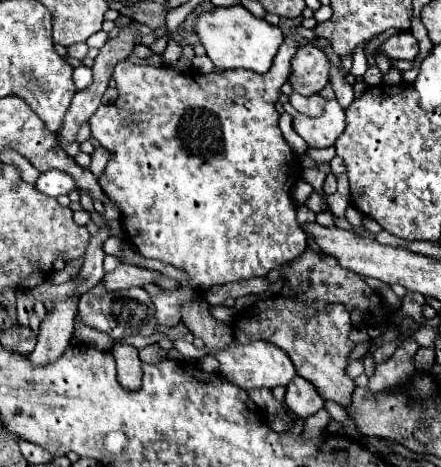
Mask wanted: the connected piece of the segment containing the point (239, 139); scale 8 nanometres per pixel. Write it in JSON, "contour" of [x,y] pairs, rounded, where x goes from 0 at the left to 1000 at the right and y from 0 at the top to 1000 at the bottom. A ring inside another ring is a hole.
{"contour":[[[644,86],[644,94],[635,99],[617,146],[603,158],[580,158],[571,150],[508,150],[508,154],[476,154],[476,158],[454,158],[444,150],[426,150],[426,154],[404,154],[385,141],[331,141],[331,137],[299,137],[290,128],[268,133],[254,167],[263,171],[263,193],[268,193],[268,210],[254,223],[231,223],[204,253],[204,274],[213,296],[249,325],[249,343],[240,351],[240,364],[231,368],[231,377],[222,381],[227,403],[236,407],[236,415],[245,424],[254,424],[254,433],[272,445],[277,454],[277,475],[286,484],[286,497],[295,505],[295,518],[313,531],[317,544],[327,544],[331,552],[354,552],[367,561],[381,561],[408,578],[417,578],[440,604],[435,608],[413,608],[408,621],[385,625],[372,621],[367,634],[349,638],[349,655],[354,655],[354,681],[363,698],[399,698],[408,690],[408,647],[422,638],[435,638],[444,630],[467,625],[476,612],[485,608],[517,608],[517,604],[540,604],[540,600],[562,600],[576,591],[603,591],[612,578],[621,578],[626,570],[639,570],[667,552],[676,552],[689,535],[694,535],[694,501],[685,497],[676,471],[671,471],[671,441],[658,424],[662,398],[671,394],[671,385],[680,381],[676,368],[676,351],[671,351],[671,334],[658,321],[658,313],[639,296],[639,283],[630,274],[630,253],[635,244],[626,240],[621,223],[630,218],[635,206],[635,184],[653,171],[658,163],[658,128],[667,124],[667,111],[680,94],[667,86]]]}

